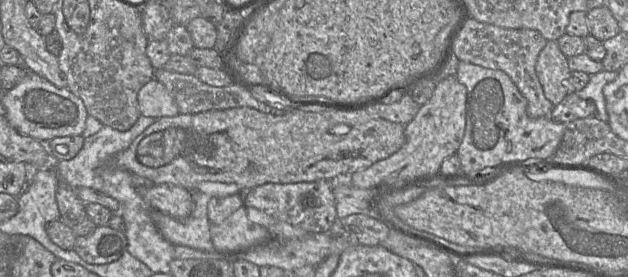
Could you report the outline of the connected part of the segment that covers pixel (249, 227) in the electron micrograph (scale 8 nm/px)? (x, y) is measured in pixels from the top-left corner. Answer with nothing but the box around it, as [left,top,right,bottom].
[210,206,272,254]

